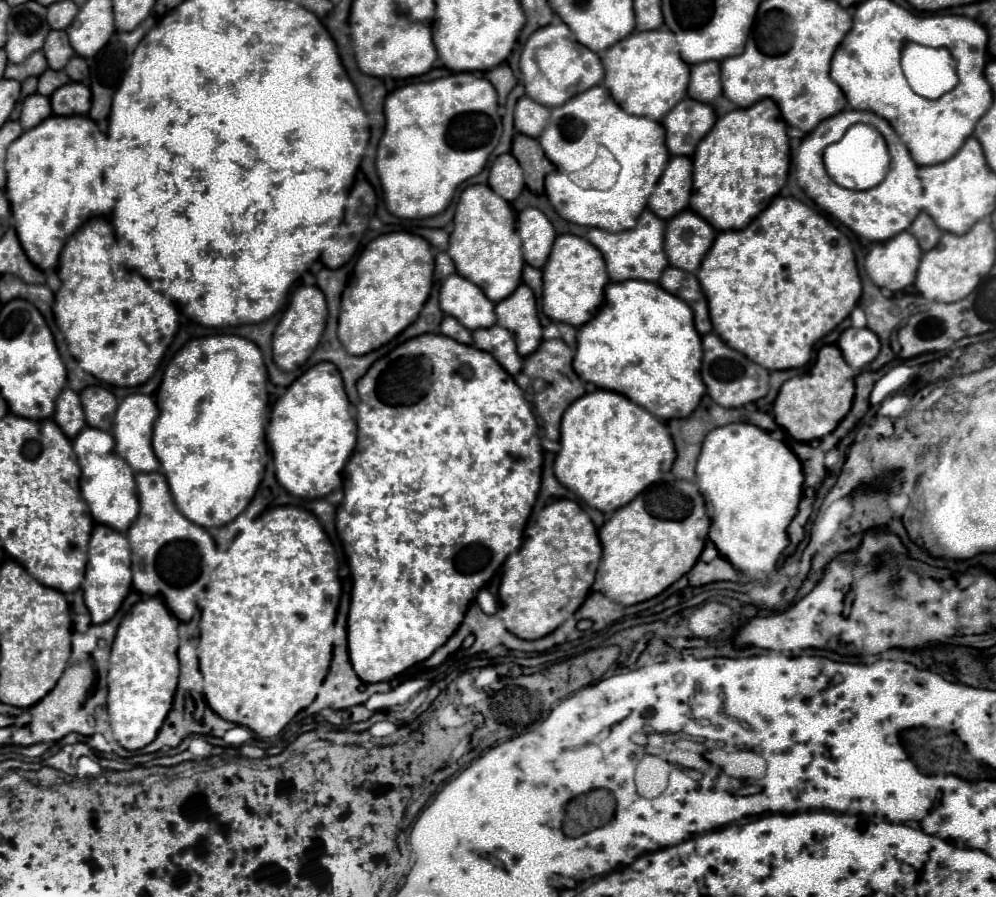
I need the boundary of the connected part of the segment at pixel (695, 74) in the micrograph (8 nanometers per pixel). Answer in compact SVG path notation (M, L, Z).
M704 61L700 65L692 65L688 97L696 99L696 101L712 103L720 95L722 95L720 63L718 61Z

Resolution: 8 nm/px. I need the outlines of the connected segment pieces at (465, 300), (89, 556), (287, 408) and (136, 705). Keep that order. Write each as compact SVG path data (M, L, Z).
M458 273L446 277L440 289L440 309L446 315L456 317L466 329L486 329L496 323L494 303L484 297L484 293L472 285L472 281L460 277Z
M96 525L90 547L86 549L86 561L84 561L84 575L86 579L82 585L84 591L84 603L90 611L92 623L106 623L114 617L114 613L120 609L122 601L130 593L132 587L132 571L130 571L130 545L124 533L116 529L108 529L106 525Z
M318 363L284 391L270 408L266 440L276 467L276 479L288 493L306 499L320 499L342 487L342 471L356 445L356 421L350 415L350 403L336 365Z
M160 597L138 601L122 619L112 653L108 673L108 713L116 741L136 751L152 743L172 707L178 683L178 621L172 617Z

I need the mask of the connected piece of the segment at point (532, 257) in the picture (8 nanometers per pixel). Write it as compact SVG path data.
M526 207L518 215L518 233L522 239L522 251L528 265L542 269L556 239L556 231L548 217L534 207Z

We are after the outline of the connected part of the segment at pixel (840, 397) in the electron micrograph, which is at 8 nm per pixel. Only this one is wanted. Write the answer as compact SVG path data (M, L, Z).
M836 345L822 347L808 375L792 377L782 385L774 401L776 423L786 429L796 441L812 441L826 437L830 431L836 429L836 425L846 417L852 407L854 375L854 369L844 361Z

